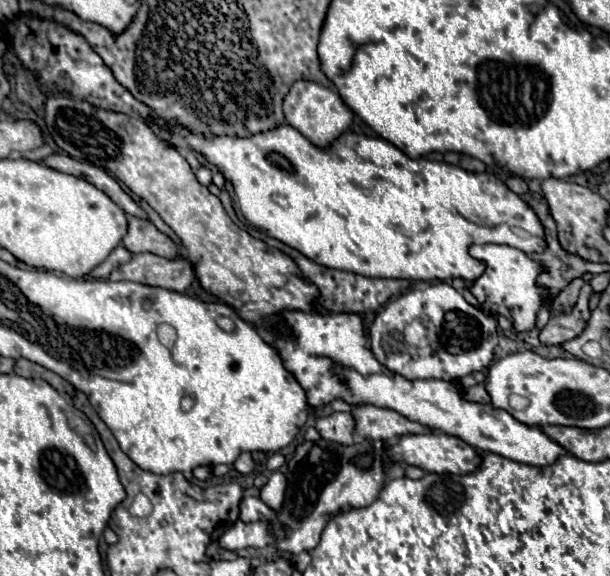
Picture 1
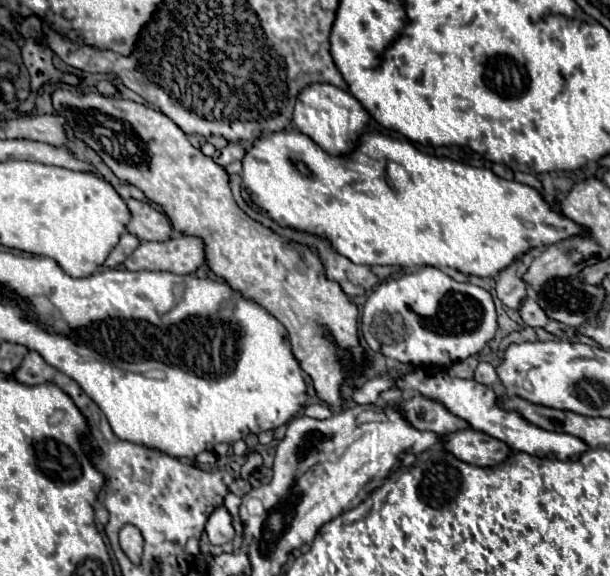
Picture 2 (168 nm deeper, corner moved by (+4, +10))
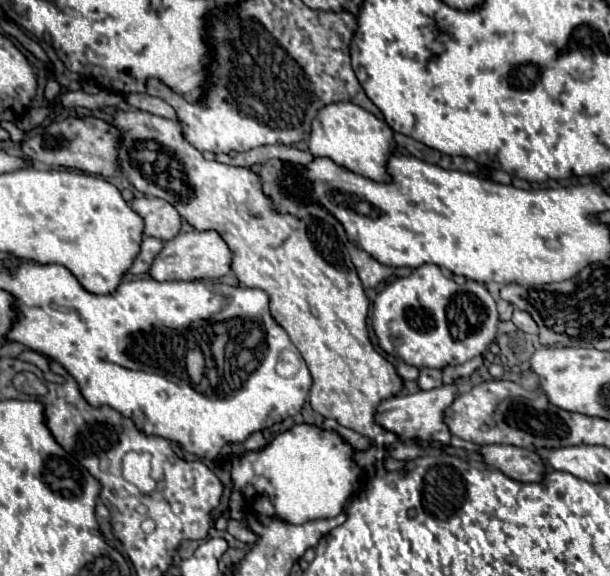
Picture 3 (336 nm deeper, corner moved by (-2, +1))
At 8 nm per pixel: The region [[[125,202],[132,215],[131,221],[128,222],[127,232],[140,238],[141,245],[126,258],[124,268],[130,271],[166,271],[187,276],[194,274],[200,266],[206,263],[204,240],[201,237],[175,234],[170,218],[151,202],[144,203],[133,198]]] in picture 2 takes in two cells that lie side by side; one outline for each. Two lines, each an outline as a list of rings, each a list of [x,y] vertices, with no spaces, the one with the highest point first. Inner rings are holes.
[[[138,199],[125,201],[130,214],[131,221],[128,222],[127,232],[136,235],[141,241],[161,242],[173,237],[174,230],[170,218],[163,213],[163,210]]]
[[[174,234],[167,241],[141,241],[141,245],[126,258],[123,267],[130,271],[166,271],[187,276],[205,263],[205,246],[201,237]]]

